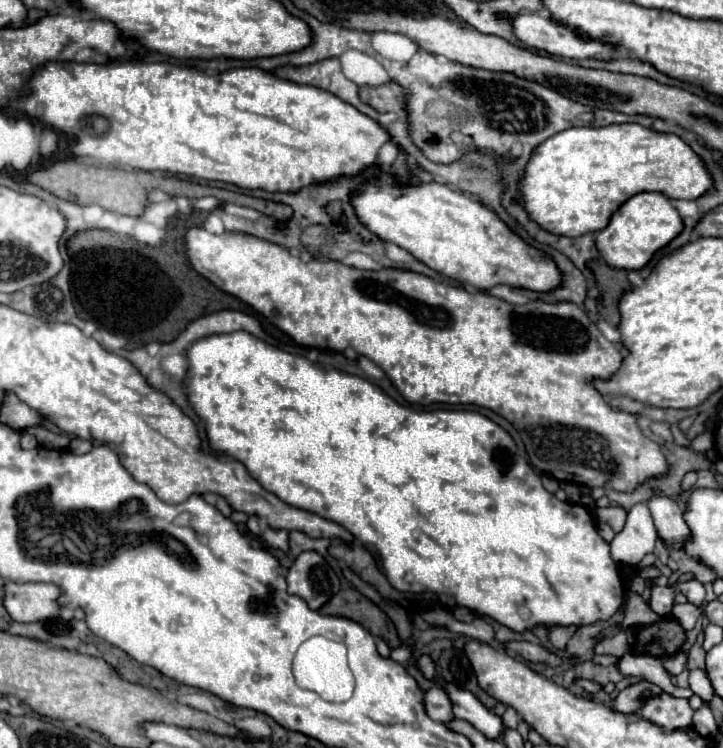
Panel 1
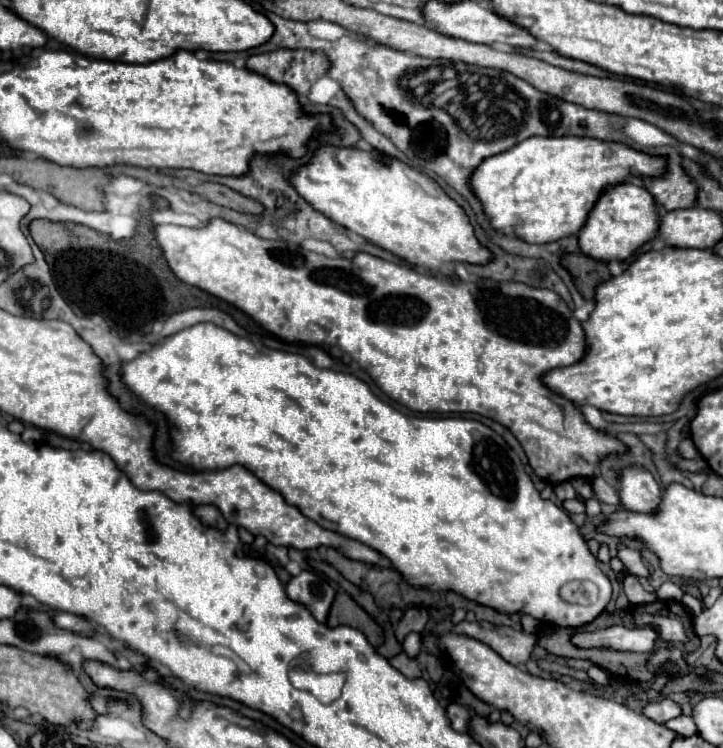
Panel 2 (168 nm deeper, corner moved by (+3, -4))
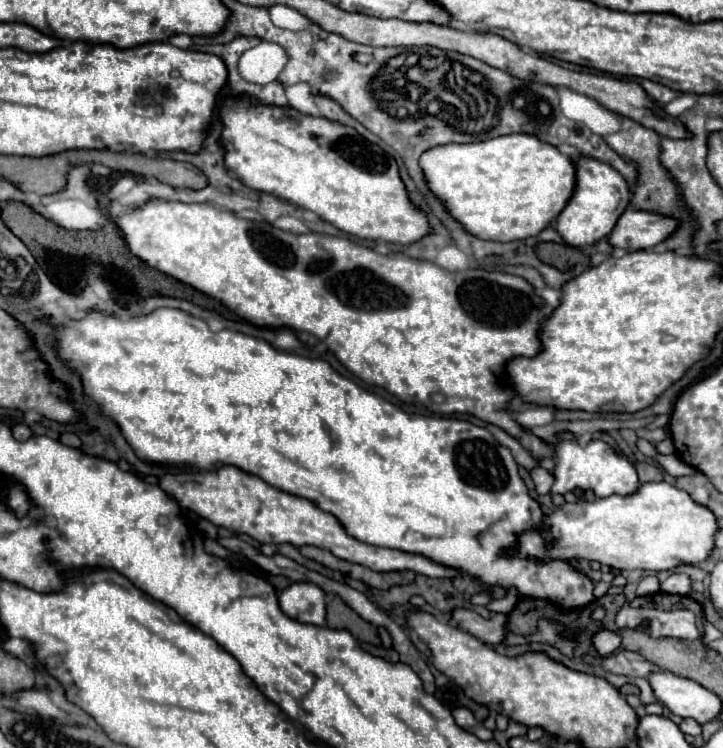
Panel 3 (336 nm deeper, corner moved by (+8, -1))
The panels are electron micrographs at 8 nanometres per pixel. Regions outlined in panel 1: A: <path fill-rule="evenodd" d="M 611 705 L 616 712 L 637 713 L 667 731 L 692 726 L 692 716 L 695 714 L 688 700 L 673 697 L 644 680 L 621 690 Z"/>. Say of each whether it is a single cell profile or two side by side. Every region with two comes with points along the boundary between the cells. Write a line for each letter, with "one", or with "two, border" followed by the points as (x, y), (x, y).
A: two, border (662, 691), (658, 696), (651, 695), (643, 703), (643, 706), (638, 711), (639, 713)

